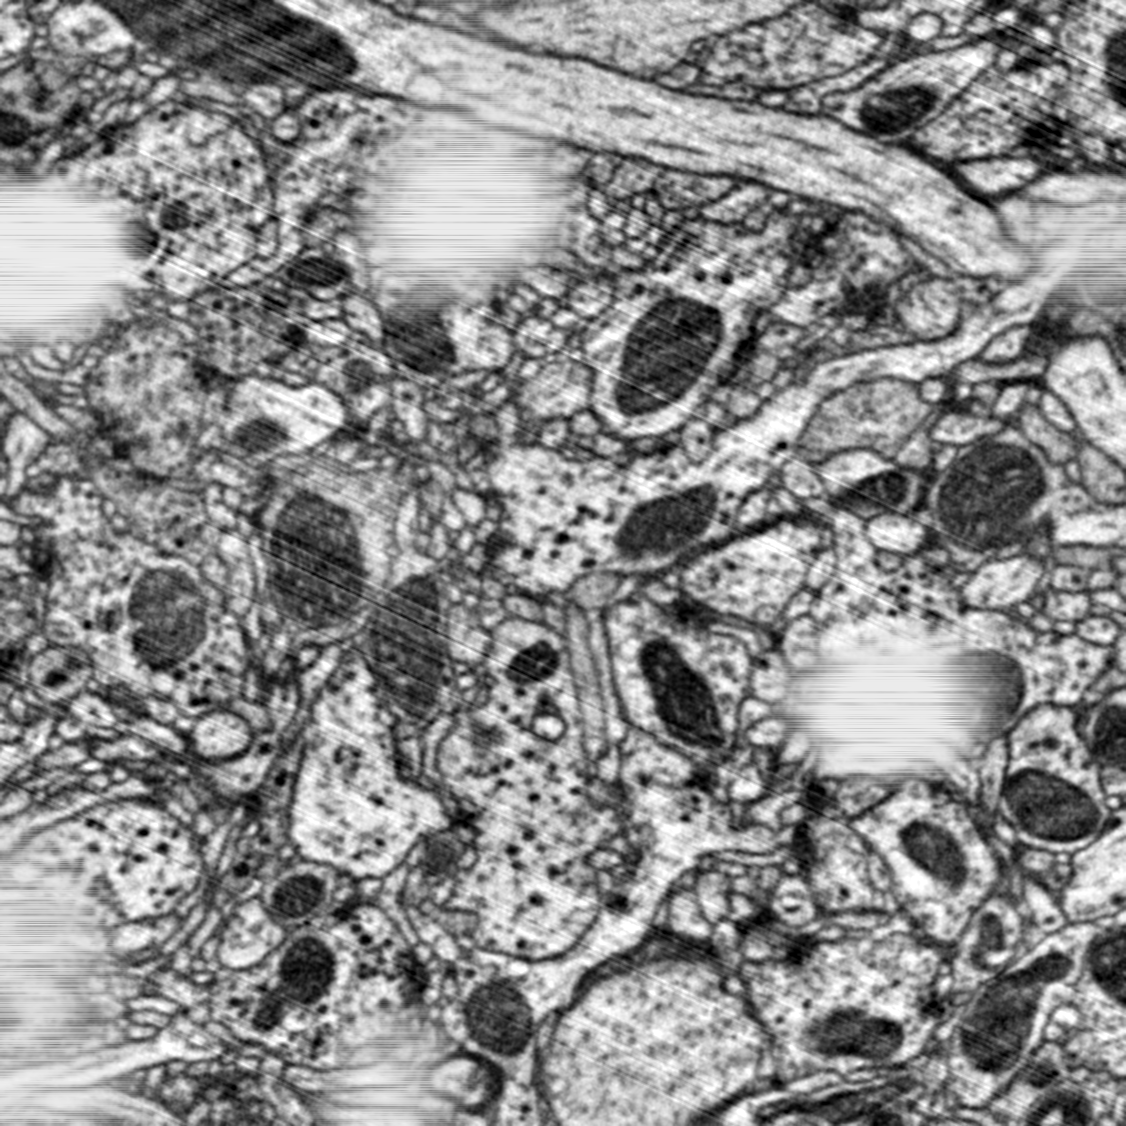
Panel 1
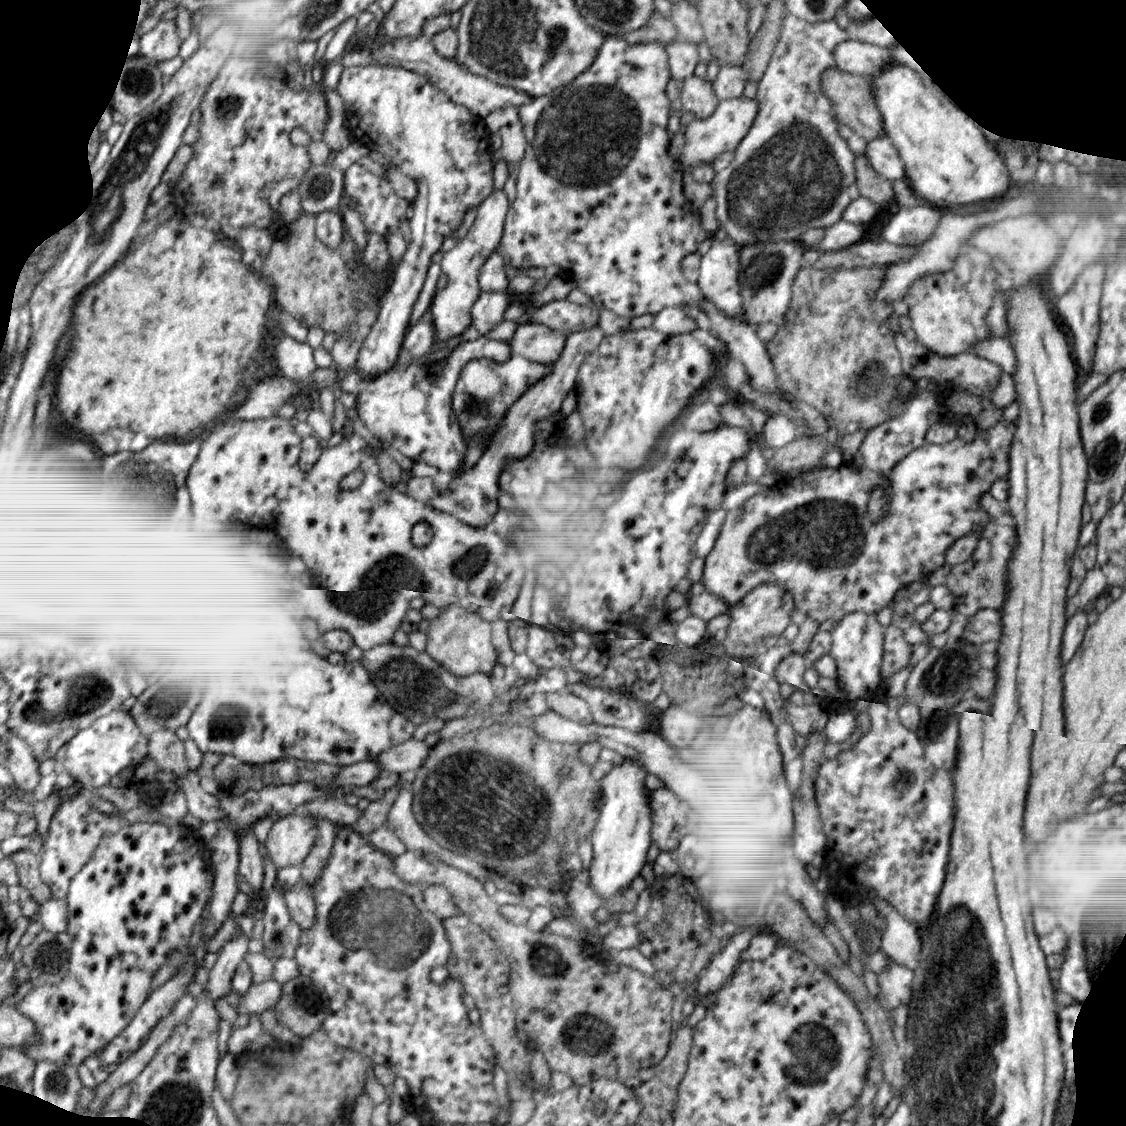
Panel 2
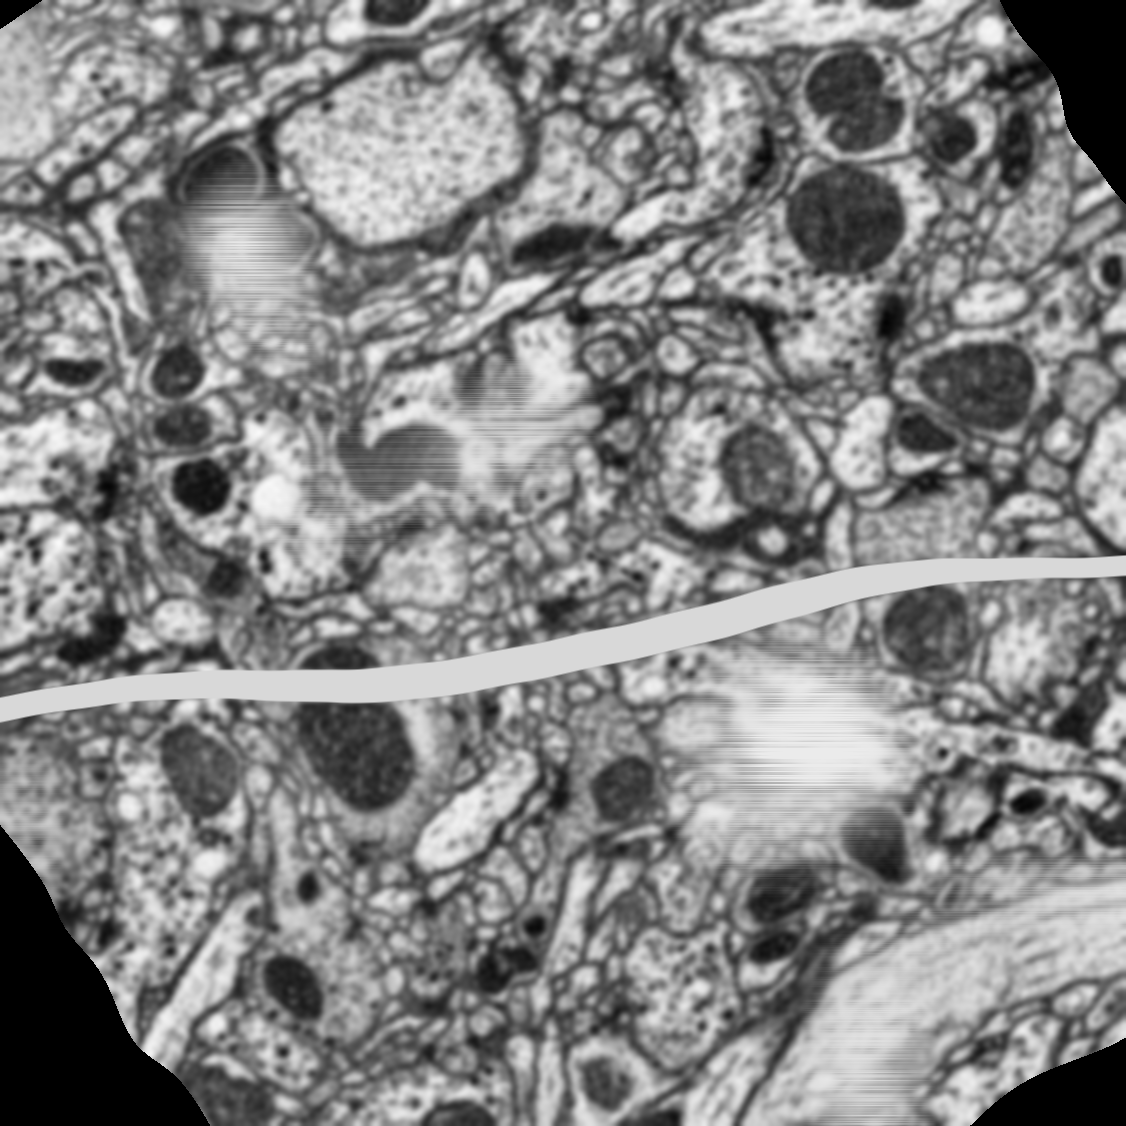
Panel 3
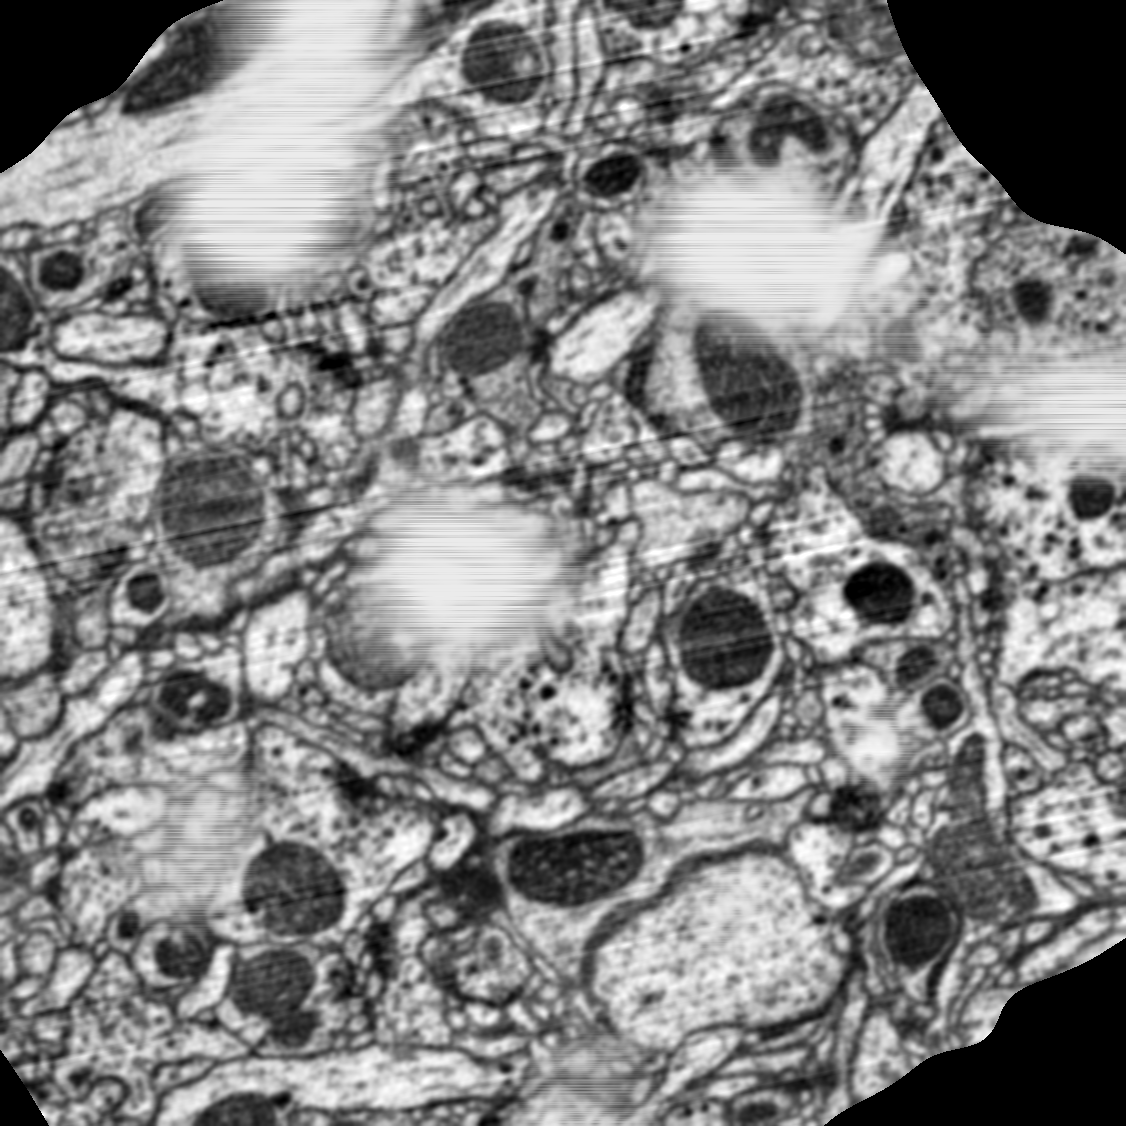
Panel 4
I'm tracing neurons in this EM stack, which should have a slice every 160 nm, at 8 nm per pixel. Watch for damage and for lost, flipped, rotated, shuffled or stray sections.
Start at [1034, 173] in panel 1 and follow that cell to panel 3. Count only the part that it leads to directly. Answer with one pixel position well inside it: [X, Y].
[1114, 723]

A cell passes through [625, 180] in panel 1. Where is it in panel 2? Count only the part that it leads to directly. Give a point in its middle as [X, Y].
[985, 624]

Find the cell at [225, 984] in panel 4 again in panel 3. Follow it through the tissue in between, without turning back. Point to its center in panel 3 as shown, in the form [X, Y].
[962, 76]

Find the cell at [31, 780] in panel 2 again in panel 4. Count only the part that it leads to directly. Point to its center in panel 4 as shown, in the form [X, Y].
[1085, 732]

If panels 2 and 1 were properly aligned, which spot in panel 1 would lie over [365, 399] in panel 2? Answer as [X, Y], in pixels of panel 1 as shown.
[655, 817]

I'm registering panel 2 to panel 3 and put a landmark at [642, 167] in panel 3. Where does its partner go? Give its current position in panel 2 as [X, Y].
[391, 215]

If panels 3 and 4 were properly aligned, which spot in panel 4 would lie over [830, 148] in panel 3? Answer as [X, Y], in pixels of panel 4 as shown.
[310, 967]

